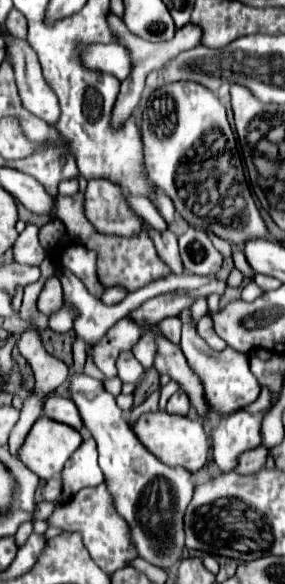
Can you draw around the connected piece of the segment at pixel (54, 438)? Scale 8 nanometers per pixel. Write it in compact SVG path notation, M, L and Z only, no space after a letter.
M40 416L18 450L20 462L42 480L58 478L66 460L82 444L82 434L60 422Z

